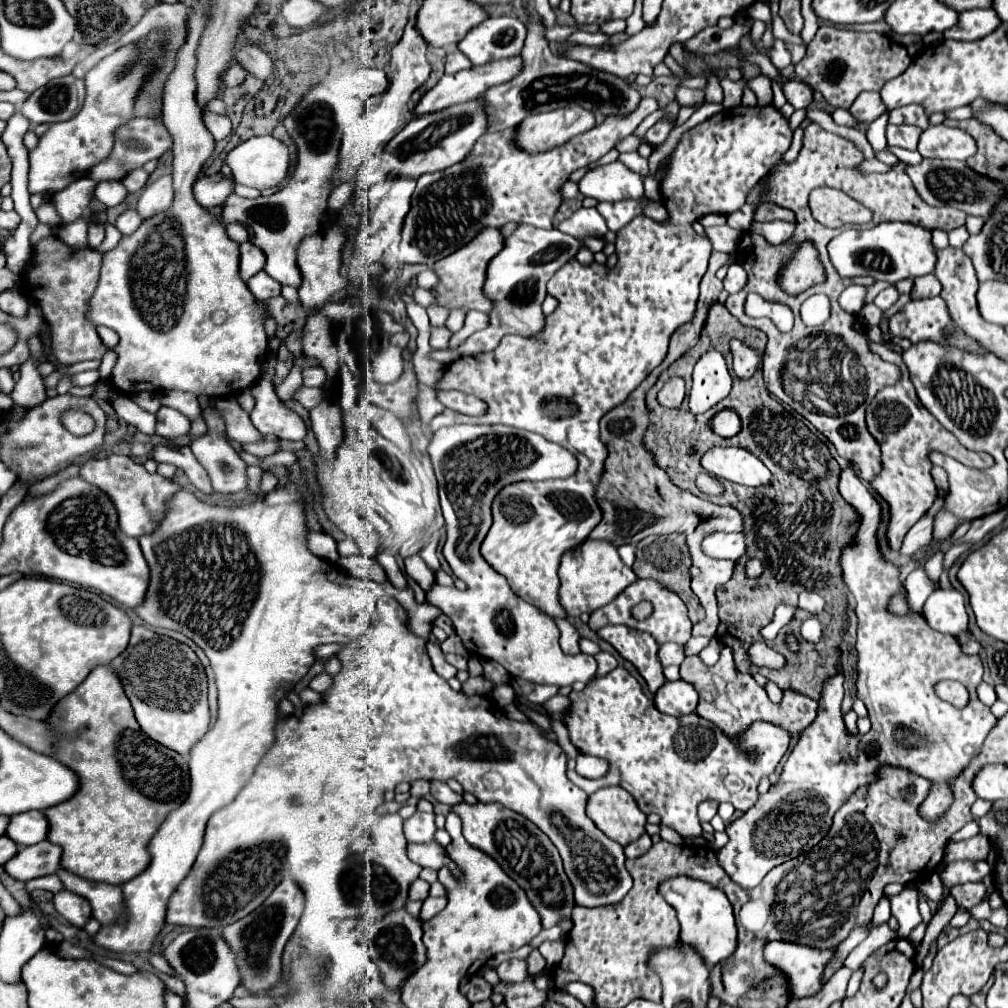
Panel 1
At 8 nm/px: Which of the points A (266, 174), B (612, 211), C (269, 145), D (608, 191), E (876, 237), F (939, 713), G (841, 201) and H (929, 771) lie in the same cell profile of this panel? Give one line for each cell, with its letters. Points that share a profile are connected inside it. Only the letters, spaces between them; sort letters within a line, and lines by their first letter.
A C
B
D
E
F H
G

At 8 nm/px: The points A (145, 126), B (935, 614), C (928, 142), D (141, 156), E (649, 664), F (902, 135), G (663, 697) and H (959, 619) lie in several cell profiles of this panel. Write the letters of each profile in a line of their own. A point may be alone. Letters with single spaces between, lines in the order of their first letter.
A D
B H
C
E
F
G

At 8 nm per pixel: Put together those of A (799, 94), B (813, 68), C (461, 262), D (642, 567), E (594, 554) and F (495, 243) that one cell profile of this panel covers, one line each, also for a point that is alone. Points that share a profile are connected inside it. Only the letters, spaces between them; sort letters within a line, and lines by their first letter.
A
B
C F
D
E

